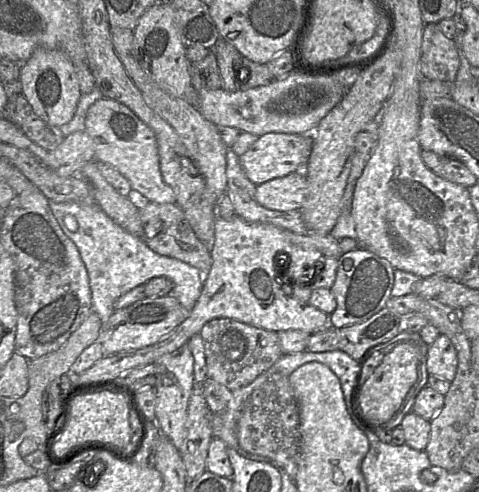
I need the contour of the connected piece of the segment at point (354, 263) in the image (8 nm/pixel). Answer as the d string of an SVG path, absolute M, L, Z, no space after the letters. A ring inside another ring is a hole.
M361 247L343 253L338 260L336 278L330 288L337 306L329 315L329 325L342 328L364 322L385 308L387 300L392 296L395 269L386 259Z

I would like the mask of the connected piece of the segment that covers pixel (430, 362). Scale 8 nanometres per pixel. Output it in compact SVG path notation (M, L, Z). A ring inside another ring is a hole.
M439 334L436 340L427 347L426 368L429 375L434 375L451 382L456 374L458 358L450 339Z

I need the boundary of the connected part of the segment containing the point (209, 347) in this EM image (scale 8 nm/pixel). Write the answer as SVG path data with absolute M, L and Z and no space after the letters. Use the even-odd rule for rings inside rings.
M215 318L208 321L199 335L204 343L208 378L224 385L231 392L251 384L284 355L277 332L230 318Z

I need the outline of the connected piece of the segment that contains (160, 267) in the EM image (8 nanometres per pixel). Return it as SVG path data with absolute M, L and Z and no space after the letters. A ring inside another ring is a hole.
M49 201L49 206L65 235L78 249L88 274L92 311L98 315L102 323L113 314L114 304L120 296L158 277L169 279L173 288L168 295L174 296L187 311L192 310L203 287L204 275L198 269L176 258L154 252L140 238L121 228L97 205ZM67 215L76 219L76 231L66 228L64 217Z

